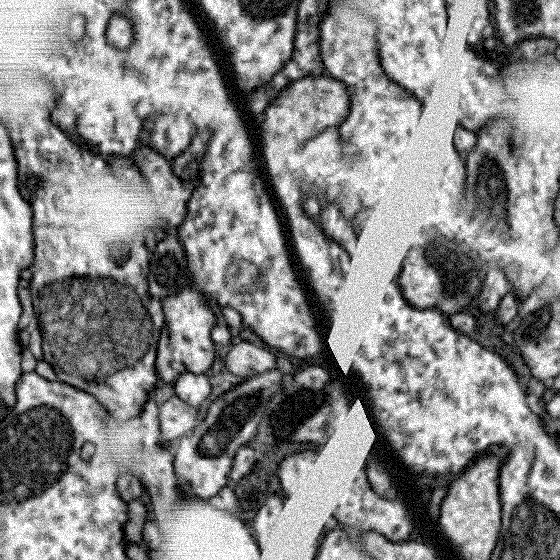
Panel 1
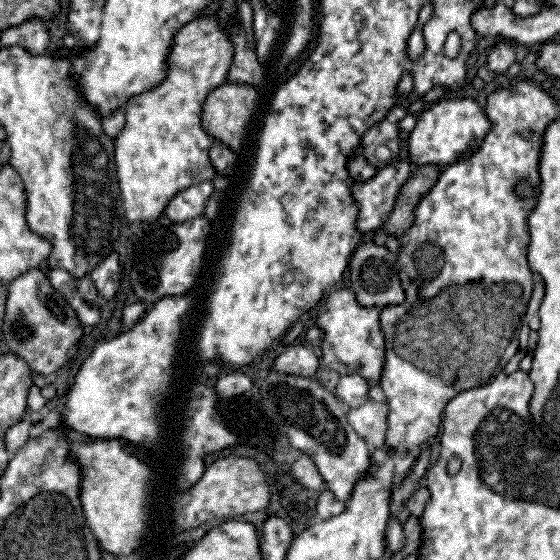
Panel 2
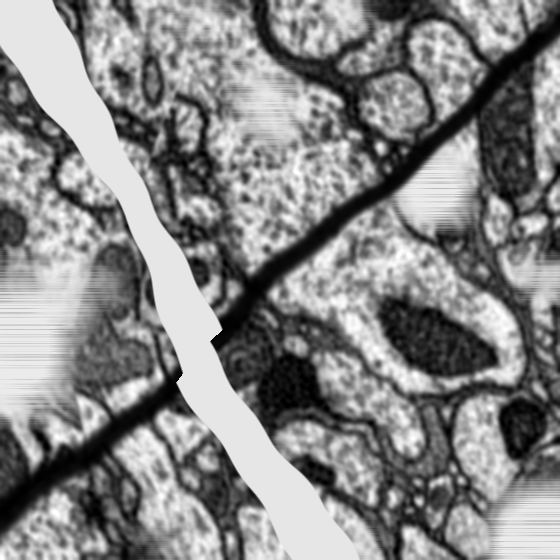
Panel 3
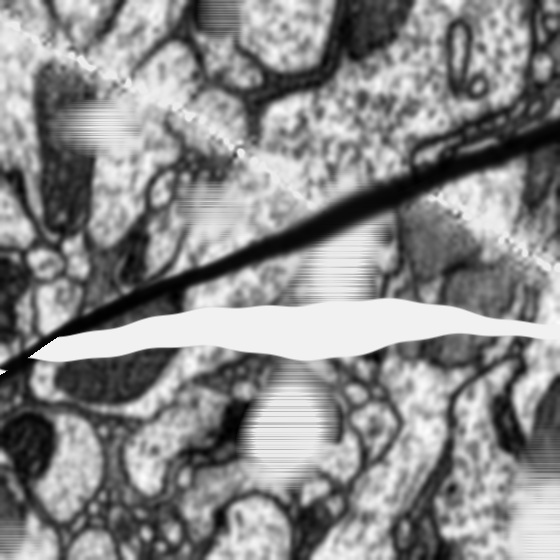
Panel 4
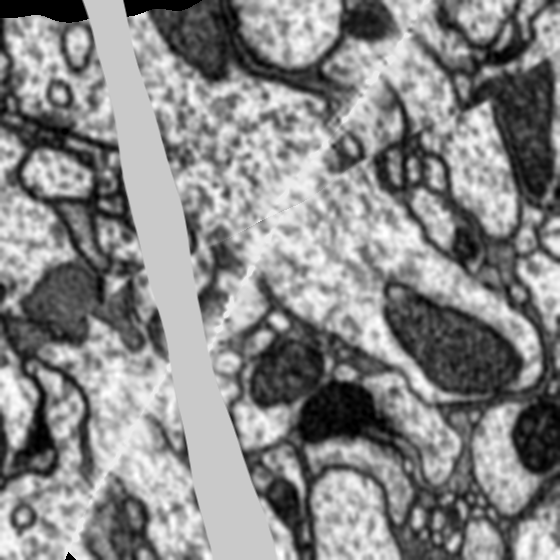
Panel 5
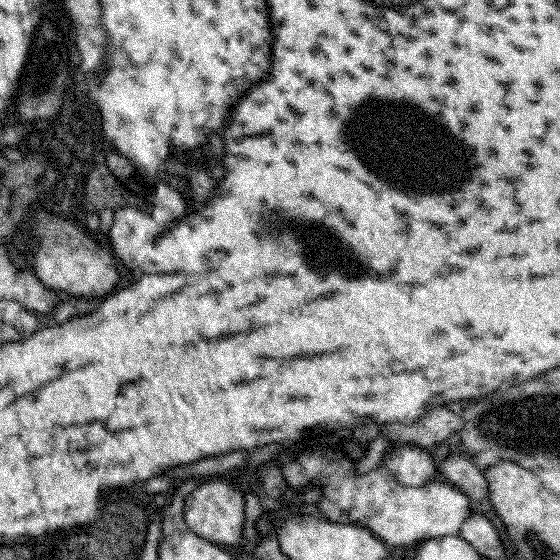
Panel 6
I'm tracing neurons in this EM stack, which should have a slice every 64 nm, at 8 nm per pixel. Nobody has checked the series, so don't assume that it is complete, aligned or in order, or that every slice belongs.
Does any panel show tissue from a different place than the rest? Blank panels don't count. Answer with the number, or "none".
6

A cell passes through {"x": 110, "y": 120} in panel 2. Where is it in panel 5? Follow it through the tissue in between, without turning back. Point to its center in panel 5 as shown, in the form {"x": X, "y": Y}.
{"x": 463, "y": 81}

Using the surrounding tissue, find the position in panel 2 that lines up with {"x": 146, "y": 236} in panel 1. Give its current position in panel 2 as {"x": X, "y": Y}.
{"x": 399, "y": 242}

